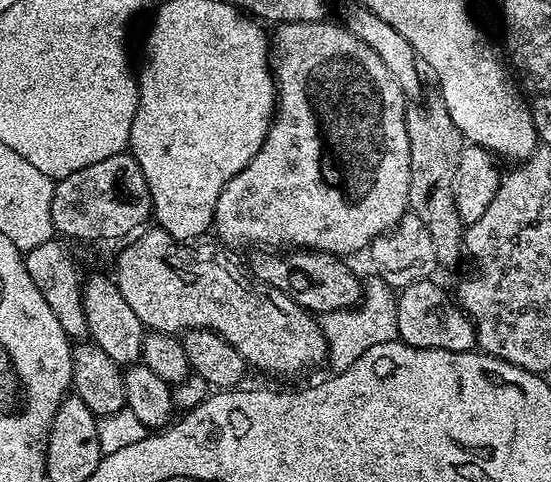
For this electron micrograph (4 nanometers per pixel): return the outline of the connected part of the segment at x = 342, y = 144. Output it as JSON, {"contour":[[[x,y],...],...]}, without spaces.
{"contour":[[[322,21],[320,23],[282,23],[276,28],[277,39],[275,35],[275,82],[279,88],[279,98],[277,100],[277,110],[272,125],[269,127],[267,137],[263,141],[263,145],[259,149],[259,153],[255,153],[255,157],[251,157],[243,170],[235,173],[235,177],[231,177],[231,181],[227,181],[227,185],[223,189],[223,193],[219,193],[219,201],[215,205],[215,213],[213,214],[213,227],[217,231],[216,238],[220,240],[226,248],[233,247],[253,247],[249,249],[304,249],[306,251],[325,251],[329,255],[338,257],[350,257],[356,251],[364,252],[369,244],[374,243],[380,235],[390,231],[398,221],[409,211],[409,178],[411,177],[411,153],[409,152],[409,142],[407,141],[407,125],[405,124],[405,112],[407,110],[407,100],[403,89],[399,89],[399,81],[395,81],[395,77],[391,73],[391,69],[387,69],[387,65],[383,65],[383,60],[375,53],[375,49],[371,49],[363,41],[359,41],[359,37],[355,37],[340,22],[329,23],[330,21]]]}

